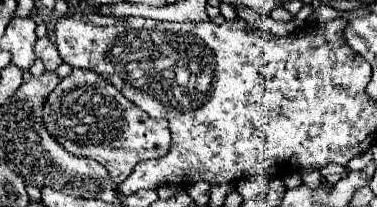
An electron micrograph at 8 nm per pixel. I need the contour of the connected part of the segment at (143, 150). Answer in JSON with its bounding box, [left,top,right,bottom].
[44,68,170,184]

